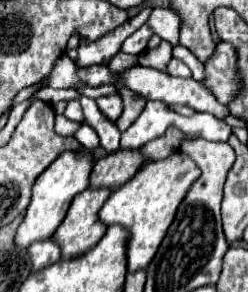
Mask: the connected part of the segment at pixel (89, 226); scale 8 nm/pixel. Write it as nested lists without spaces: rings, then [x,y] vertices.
[[[84,190],[74,196],[66,218],[54,232],[54,242],[60,246],[60,258],[72,260],[92,250],[104,236],[106,226],[98,220],[98,210],[110,196],[110,190]]]

